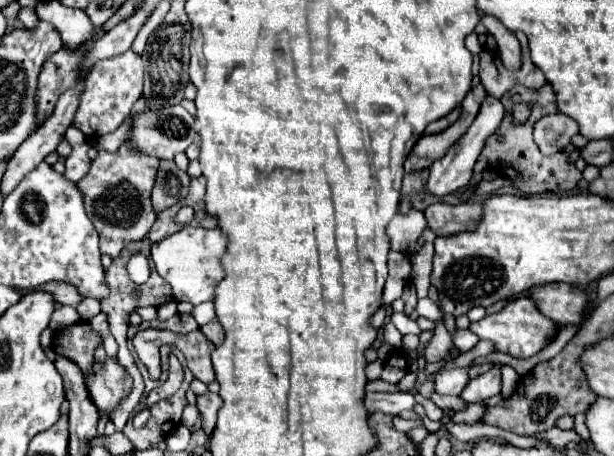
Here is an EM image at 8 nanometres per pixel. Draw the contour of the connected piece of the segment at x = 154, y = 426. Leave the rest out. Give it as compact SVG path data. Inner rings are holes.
M187 372L187 378L183 382L183 386L171 396L171 400L161 400L157 402L155 406L151 406L151 418L149 422L145 424L147 430L151 432L171 432L173 426L175 426L175 420L181 420L181 412L187 404L185 400L185 390L189 388L189 382L193 380L193 374Z

